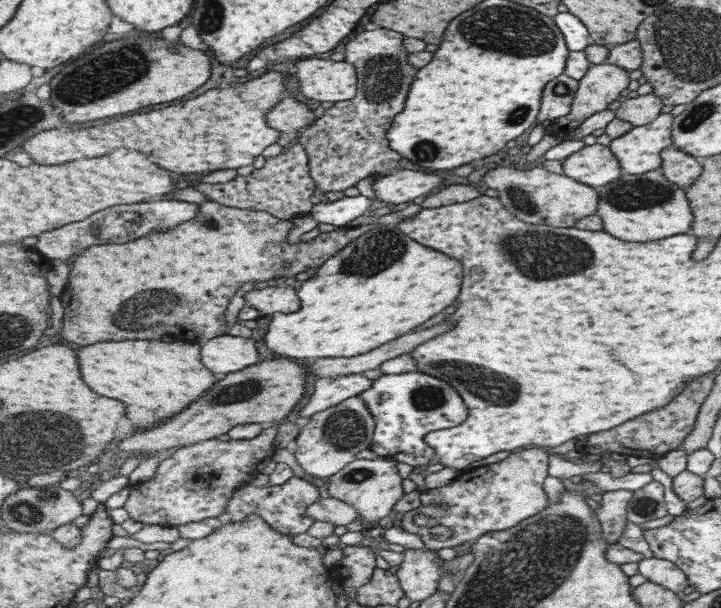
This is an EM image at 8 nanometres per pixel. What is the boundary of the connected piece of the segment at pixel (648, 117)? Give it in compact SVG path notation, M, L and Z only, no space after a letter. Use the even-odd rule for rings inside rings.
M653 92L646 95L638 95L635 98L626 99L615 110L616 119L630 122L632 127L640 127L653 122L660 114L665 105L662 99Z

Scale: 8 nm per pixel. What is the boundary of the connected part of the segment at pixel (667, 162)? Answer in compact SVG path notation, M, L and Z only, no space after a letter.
M668 147L661 153L662 167L659 171L666 176L670 182L678 186L690 186L702 172L702 160L696 160L694 156L687 155L677 148Z

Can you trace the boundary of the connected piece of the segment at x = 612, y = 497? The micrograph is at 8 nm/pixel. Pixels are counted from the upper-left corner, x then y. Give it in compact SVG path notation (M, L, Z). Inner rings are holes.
M615 490L605 492L597 511L601 521L602 536L612 544L619 540L627 520L627 504L632 500L632 491Z

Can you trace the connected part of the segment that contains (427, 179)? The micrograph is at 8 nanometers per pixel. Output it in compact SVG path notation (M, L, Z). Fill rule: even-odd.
M402 170L391 176L382 176L374 182L374 190L376 190L376 198L396 204L406 204L410 200L427 198L432 192L441 190L444 184L444 178L436 176L436 174L428 174L428 172L418 172L418 170Z

